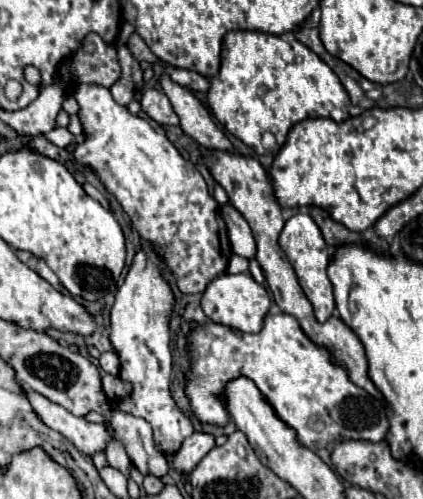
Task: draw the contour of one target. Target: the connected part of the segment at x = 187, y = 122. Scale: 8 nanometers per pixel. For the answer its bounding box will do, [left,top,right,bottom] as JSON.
[160,73,232,151]

